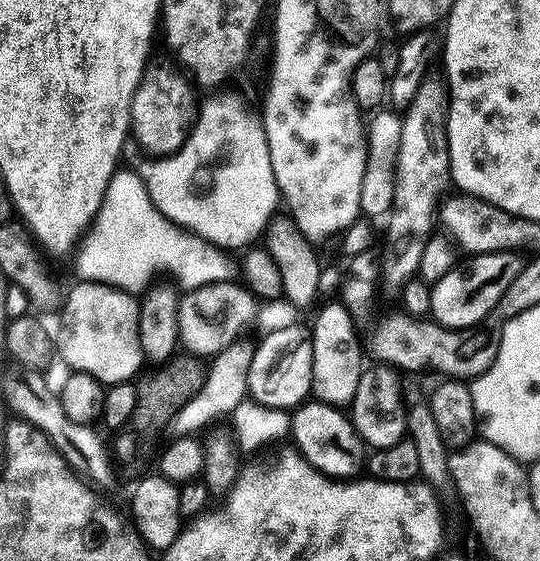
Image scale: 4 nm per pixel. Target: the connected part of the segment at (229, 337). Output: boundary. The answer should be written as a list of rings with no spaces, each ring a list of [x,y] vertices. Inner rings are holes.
[[[227,280],[199,286],[186,292],[179,301],[178,329],[183,349],[195,357],[214,357],[233,340],[244,334],[243,329],[252,323],[257,313],[257,299],[250,290],[238,282]]]

